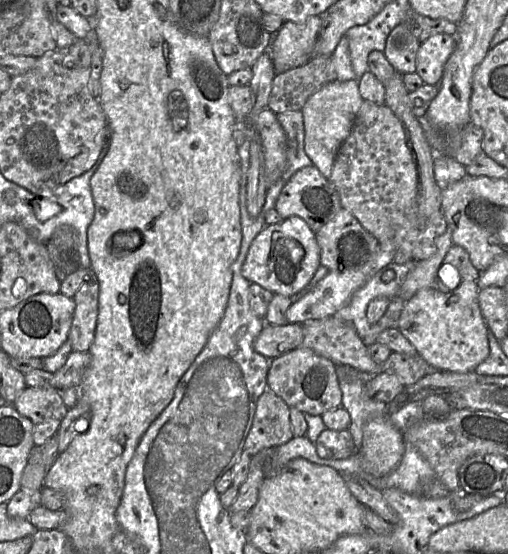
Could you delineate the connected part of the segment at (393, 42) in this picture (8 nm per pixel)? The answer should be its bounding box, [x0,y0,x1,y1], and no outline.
[383,22,420,73]

